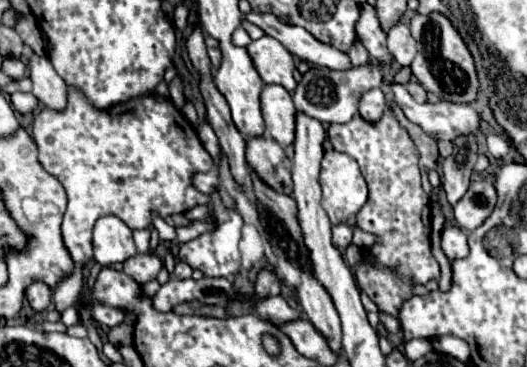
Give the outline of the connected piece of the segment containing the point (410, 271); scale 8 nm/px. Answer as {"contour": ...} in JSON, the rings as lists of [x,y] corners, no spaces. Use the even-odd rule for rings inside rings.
{"contour":[[[385,91],[385,99],[387,105],[379,121],[371,123],[357,113],[349,123],[329,125],[327,135],[335,151],[347,153],[359,163],[361,175],[369,187],[369,199],[357,213],[357,225],[373,233],[377,243],[369,247],[371,261],[355,267],[357,285],[379,311],[399,319],[399,305],[403,305],[407,297],[413,297],[413,287],[439,279],[441,271],[431,253],[431,199],[421,187],[419,151],[407,129],[401,127],[393,115],[395,99],[391,91]]]}

